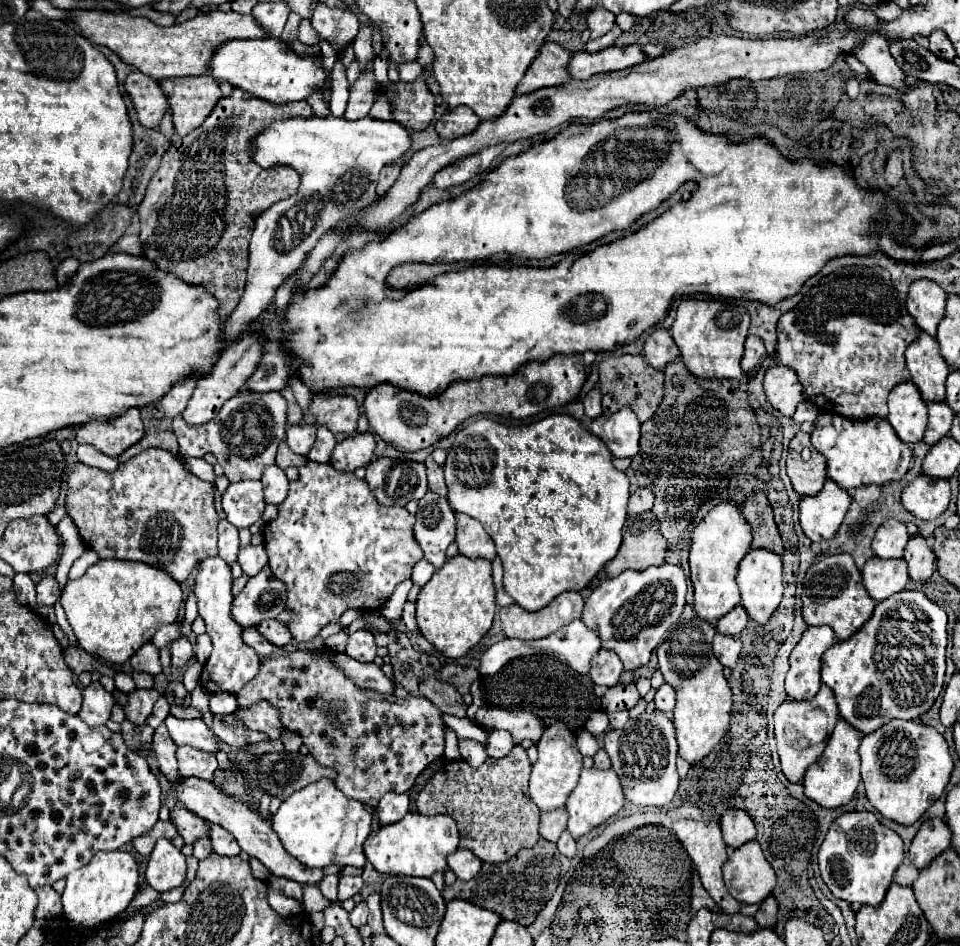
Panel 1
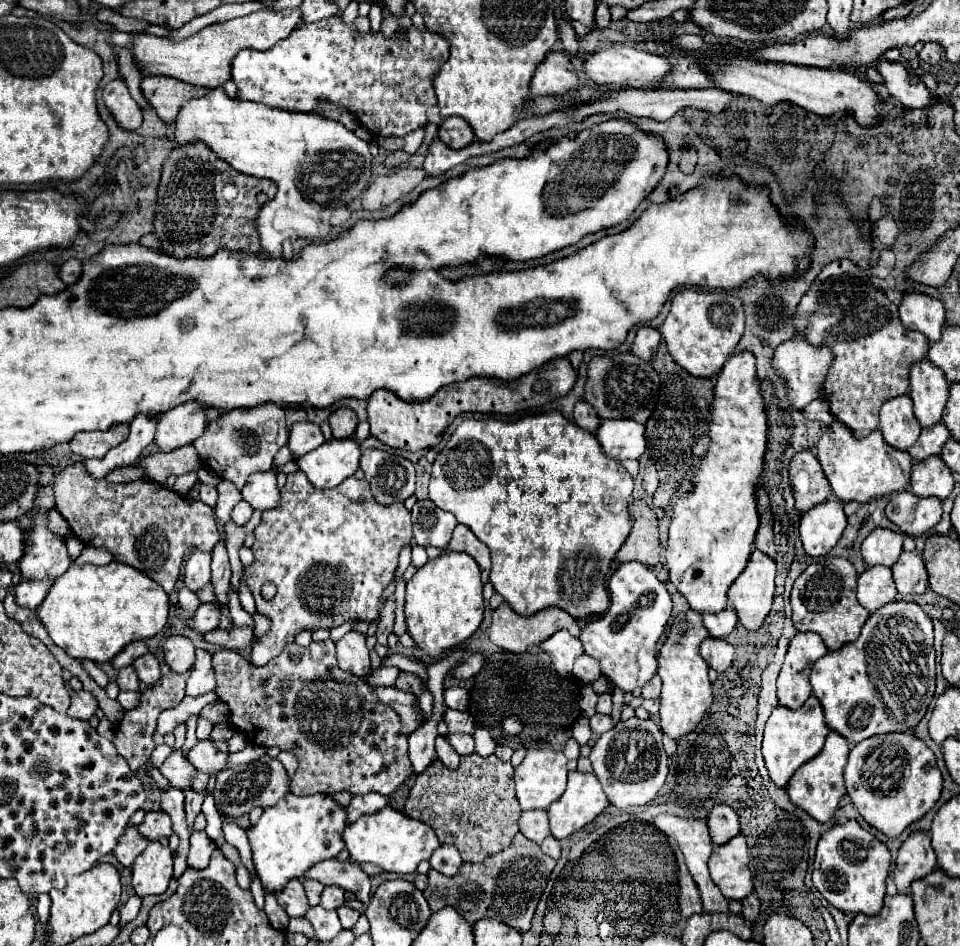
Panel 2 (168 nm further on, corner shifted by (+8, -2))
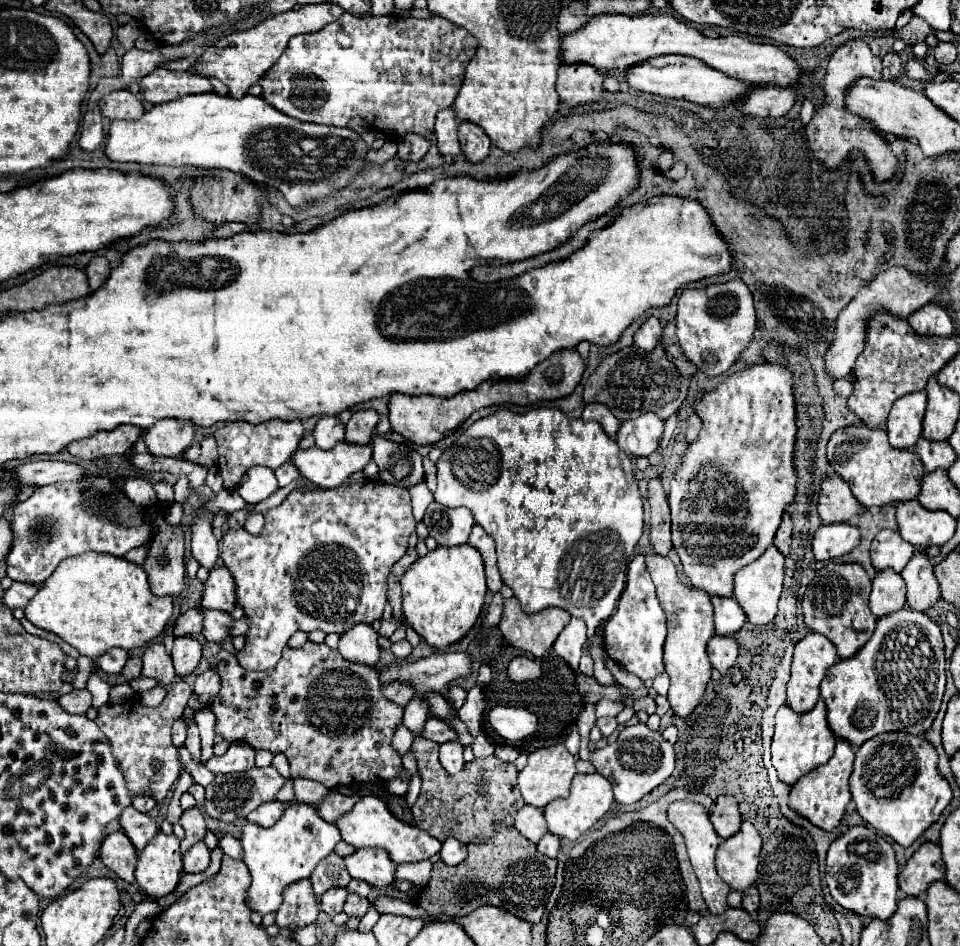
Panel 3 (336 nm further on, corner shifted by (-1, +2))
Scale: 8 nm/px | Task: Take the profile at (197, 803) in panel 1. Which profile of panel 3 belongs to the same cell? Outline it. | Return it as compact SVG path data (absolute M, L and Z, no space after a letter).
M365 848L345 858L351 878L365 880L371 886L389 886L395 882L395 864L389 860L389 852L383 848Z

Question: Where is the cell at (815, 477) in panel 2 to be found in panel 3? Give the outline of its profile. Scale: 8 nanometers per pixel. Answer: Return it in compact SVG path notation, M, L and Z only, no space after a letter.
M831 474L823 480L817 508L823 524L851 522L865 510L861 508L861 504L857 504L857 500L853 500L849 486L837 474Z

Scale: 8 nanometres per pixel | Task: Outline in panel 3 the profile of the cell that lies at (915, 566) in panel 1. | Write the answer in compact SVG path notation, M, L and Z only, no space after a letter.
M915 552L915 556L909 560L905 570L901 572L905 584L907 584L907 604L913 610L925 612L939 600L939 584L933 574L933 566L929 558L921 552Z

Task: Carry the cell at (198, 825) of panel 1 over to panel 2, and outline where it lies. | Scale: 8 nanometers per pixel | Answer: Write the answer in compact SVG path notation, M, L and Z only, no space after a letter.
M148 812L144 822L138 826L140 834L146 836L148 840L160 840L162 836L170 838L174 832L172 832L172 824L170 824L170 816L166 812Z

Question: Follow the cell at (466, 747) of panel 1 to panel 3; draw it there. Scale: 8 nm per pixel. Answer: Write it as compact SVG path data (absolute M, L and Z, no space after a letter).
M445 742L439 746L439 762L449 774L457 774L463 766L463 746L459 742Z

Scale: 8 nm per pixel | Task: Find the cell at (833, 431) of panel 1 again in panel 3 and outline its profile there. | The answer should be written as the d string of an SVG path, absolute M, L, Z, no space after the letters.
M847 426L837 430L827 446L827 460L831 468L849 484L857 502L865 508L885 506L889 502L909 502L917 498L925 468L915 452L891 448L885 430Z

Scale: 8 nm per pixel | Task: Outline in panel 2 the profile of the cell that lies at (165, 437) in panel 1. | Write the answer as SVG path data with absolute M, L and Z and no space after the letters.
M180 446L172 452L156 450L156 452L144 456L142 460L138 460L134 466L148 472L150 480L162 484L172 474L180 476L180 474L188 474L192 470L200 470L202 462L198 458L198 452L192 446Z

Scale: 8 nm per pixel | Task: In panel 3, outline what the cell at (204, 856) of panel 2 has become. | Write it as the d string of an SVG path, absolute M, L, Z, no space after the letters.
M197 842L191 850L187 850L183 854L183 870L187 874L203 872L209 866L209 856L211 856L211 852L207 850L205 842Z

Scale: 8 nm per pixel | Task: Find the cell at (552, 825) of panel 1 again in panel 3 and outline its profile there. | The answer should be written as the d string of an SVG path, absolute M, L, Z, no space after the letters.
M523 806L517 816L515 816L515 822L513 822L515 830L525 836L527 840L535 842L547 832L547 824L545 824L545 816L543 816L543 810L541 808L533 808L533 806Z

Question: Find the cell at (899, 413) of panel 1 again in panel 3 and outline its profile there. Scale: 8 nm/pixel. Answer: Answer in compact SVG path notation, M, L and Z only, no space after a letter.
M911 392L909 396L903 396L893 404L887 420L887 434L893 448L911 450L915 446L923 432L921 422L925 416L925 406L925 392Z

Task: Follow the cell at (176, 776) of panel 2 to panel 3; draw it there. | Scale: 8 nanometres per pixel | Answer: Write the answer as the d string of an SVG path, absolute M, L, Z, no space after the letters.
M179 680L169 688L165 700L157 708L147 708L139 700L128 700L117 706L105 704L97 710L95 722L107 736L113 748L113 756L117 758L119 768L125 776L125 782L135 796L153 796L155 802L161 804L165 800L167 790L179 778L179 750L171 742L171 726L183 714L189 696L191 686Z

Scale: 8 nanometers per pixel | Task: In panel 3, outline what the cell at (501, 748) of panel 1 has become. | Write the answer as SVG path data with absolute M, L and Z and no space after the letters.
M427 718L423 730L421 730L421 736L429 738L429 740L435 740L439 744L443 744L445 740L457 740L457 734L439 718Z

